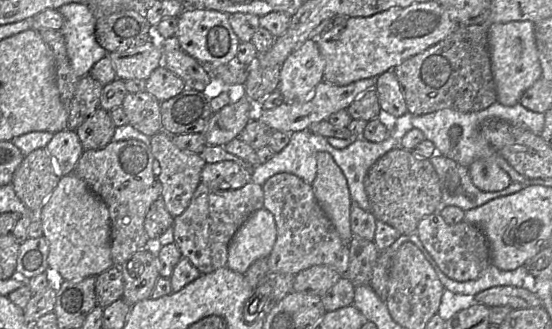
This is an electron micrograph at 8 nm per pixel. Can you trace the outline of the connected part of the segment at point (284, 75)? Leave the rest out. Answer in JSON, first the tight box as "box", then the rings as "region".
{"box":[278,38,325,103],"region":[[[310,38],[294,50],[283,62],[278,91],[285,103],[304,101],[316,86],[324,81],[325,60],[316,39]]]}

